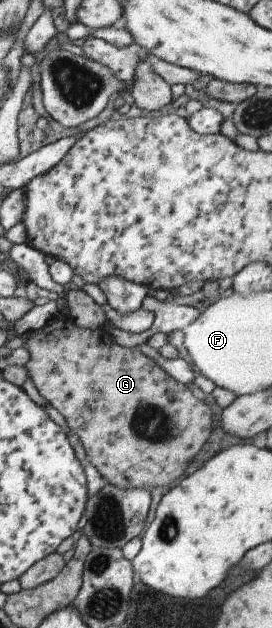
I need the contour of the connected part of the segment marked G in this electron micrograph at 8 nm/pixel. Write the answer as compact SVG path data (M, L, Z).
M56 313L42 327L24 336L26 339L24 339L25 343L22 347L30 353L28 361L24 364L26 377L30 379L38 393L47 401L47 404L56 409L63 417L66 428L77 436L84 450L85 461L88 461L98 471L100 477L106 483L110 483L118 489L146 488L150 490L153 487L166 487L166 485L170 485L172 481L176 481L178 477L184 475L188 463L194 459L194 455L200 451L202 443L210 435L208 425L212 425L212 411L208 411L208 405L202 401L202 397L197 392L193 392L191 386L178 383L172 377L169 377L158 367L158 363L154 363L150 357L142 355L136 346L126 348L114 343L105 328L90 331L89 329L76 327L72 320L64 314Z

